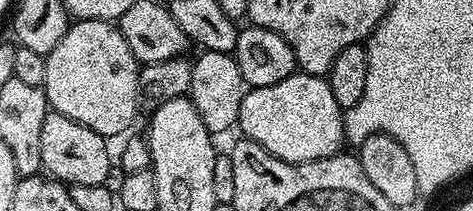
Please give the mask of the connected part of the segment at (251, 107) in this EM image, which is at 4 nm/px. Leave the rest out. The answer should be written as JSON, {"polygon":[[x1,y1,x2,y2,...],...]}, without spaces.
{"polygon":[[296,73,285,77,285,81,277,81,277,85,250,88,241,101,237,127,243,130,246,138,261,145,261,149,273,153,275,159,286,163,312,163,344,150,343,112,344,108,337,105,337,97,333,97,333,89,329,89,326,78]]}

